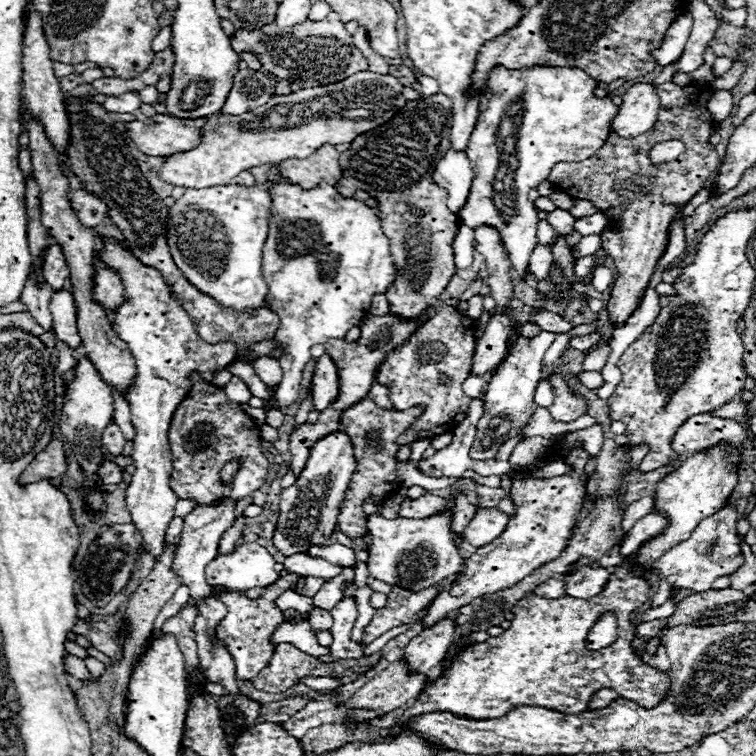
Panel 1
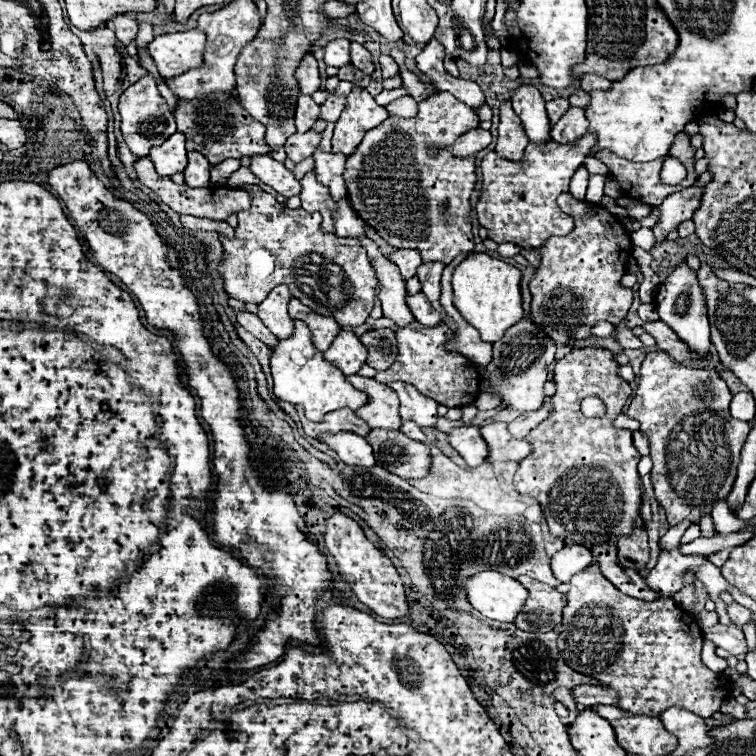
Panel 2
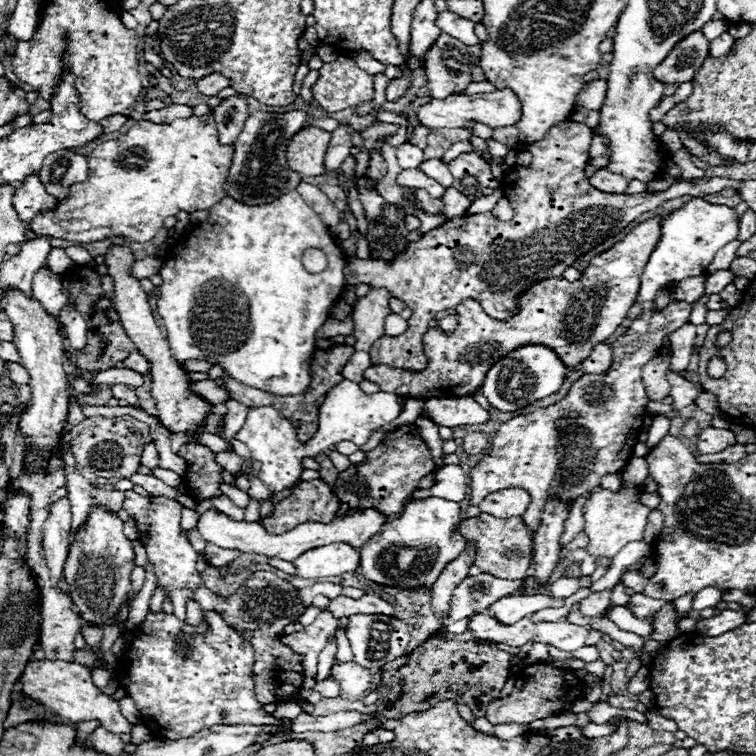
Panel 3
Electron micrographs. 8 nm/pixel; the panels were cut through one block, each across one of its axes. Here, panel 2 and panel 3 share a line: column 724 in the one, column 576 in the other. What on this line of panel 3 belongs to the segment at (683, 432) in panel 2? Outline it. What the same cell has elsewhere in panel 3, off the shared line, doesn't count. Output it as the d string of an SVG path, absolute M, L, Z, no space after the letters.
M670 302L664 312L644 312L632 326L612 344L612 366L606 374L588 374L580 378L568 396L550 408L540 408L524 416L516 416L504 422L498 432L492 436L488 454L478 462L478 466L470 472L470 504L480 504L488 494L494 494L504 488L524 488L530 492L530 508L522 514L526 526L534 532L540 524L540 516L546 500L552 494L562 496L562 500L570 500L572 496L588 494L590 488L596 488L606 474L622 472L632 456L632 448L638 442L642 422L646 416L646 390L642 384L642 368L654 356L660 354L662 342L666 336L672 336L682 324L688 322L690 304L686 302Z

